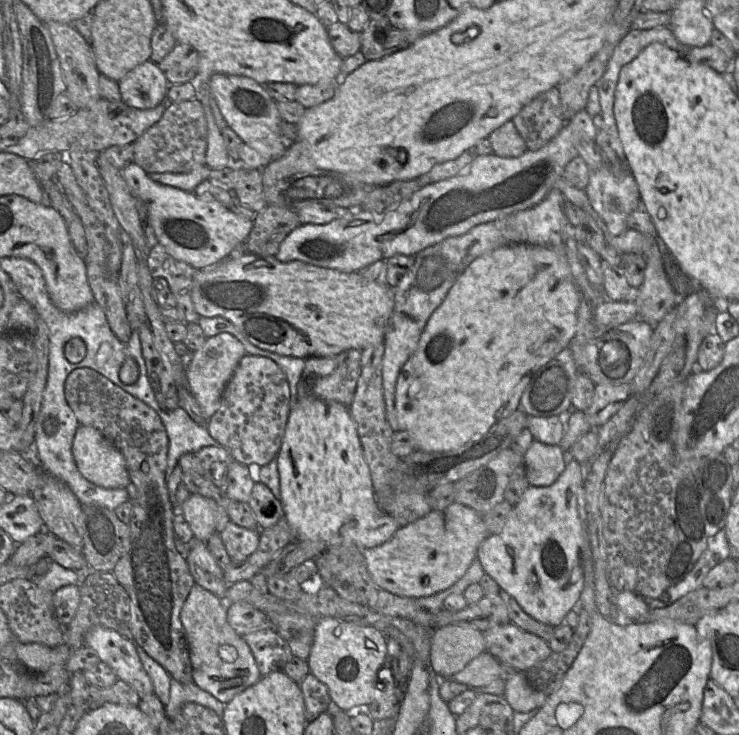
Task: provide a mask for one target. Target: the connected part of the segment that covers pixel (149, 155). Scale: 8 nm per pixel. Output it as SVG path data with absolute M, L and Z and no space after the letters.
M199 100L166 104L165 111L154 125L135 142L134 163L147 174L186 173L205 166L207 150L207 123Z

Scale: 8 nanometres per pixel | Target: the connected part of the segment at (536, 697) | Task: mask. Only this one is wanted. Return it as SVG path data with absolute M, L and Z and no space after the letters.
M516 671L505 681L503 697L514 712L526 713L541 708L548 696L534 689L524 672Z

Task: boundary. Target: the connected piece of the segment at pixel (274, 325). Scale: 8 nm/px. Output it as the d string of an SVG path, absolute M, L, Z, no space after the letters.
M243 250L234 252L217 264L198 269L193 283L192 301L196 312L200 316L223 317L229 320L236 326L243 336L256 347L279 355L297 358L333 357L349 349L363 350L364 348L380 341L384 341L385 343L385 333L389 326L394 309L393 288L387 286L384 281L367 281L356 272L345 273L335 269L311 265L298 260L280 262L275 256L248 253Z

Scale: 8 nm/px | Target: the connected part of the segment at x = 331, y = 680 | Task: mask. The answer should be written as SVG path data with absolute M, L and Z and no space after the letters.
M323 617L315 627L307 662L310 673L326 685L331 700L347 711L354 706L370 705L374 700L376 690L379 692L384 685L385 673L381 679L380 671L386 666L386 658L387 640L381 631L372 626Z

